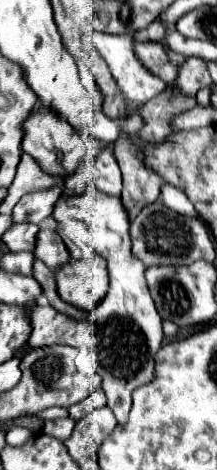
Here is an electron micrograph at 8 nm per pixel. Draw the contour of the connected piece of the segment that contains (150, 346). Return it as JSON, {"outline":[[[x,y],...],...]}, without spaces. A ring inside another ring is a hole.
{"outline":[[[89,187],[87,191],[95,191],[95,203],[91,203],[87,195],[61,197],[55,205],[53,219],[63,227],[63,233],[71,241],[91,247],[99,257],[107,261],[109,293],[93,313],[95,333],[99,339],[97,373],[103,379],[107,405],[115,413],[117,423],[121,425],[127,423],[133,389],[153,379],[153,357],[161,347],[163,329],[161,317],[147,291],[145,265],[131,253],[131,237],[129,237],[131,219],[127,209],[123,207],[121,197],[103,195],[95,187]]]}

